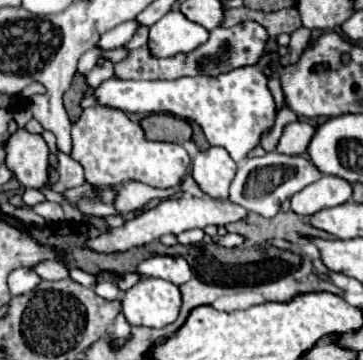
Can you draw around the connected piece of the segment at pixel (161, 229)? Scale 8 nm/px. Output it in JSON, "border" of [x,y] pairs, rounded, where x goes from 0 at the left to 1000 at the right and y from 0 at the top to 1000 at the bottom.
{"border":[[[499,547],[499,553],[455,553],[444,558],[433,575],[394,586],[388,597],[377,597],[372,608],[344,614],[333,631],[306,631],[295,642],[284,642],[273,658],[262,664],[240,664],[234,686],[262,697],[262,703],[333,703],[366,686],[394,686],[460,647],[471,653],[493,653],[515,636],[565,636],[570,625],[625,625],[636,614],[664,614],[675,608],[680,586],[664,581],[647,564],[631,558],[587,558],[587,553],[543,553],[543,547]]]}

